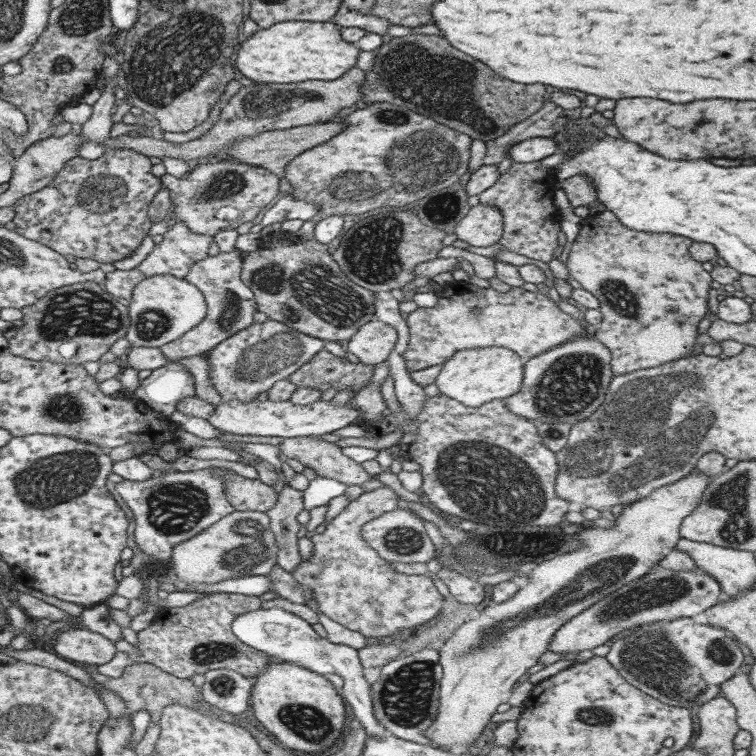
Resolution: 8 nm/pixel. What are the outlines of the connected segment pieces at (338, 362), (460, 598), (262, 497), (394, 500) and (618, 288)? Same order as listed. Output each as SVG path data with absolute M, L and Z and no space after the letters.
M324 348L294 371L288 380L297 387L310 387L321 391L332 387L339 392L351 386L353 390L351 401L354 401L355 394L371 382L373 372L374 366L362 362L352 363Z
M442 568L436 575L448 586L450 599L455 603L477 605L484 600L484 587L475 577L466 577L450 568Z
M222 468L221 476L227 485L227 498L236 511L267 512L274 508L279 500L273 486L263 484L260 480L249 480L232 470Z
M385 486L384 488L376 488L373 492L365 492L361 496L358 496L358 498L346 506L346 508L344 508L344 510L342 510L342 512L340 512L340 514L333 518L328 524L323 524L323 528L312 536L311 541L314 543L314 555L311 557L312 559L303 559L300 567L292 572L292 577L298 581L298 585L302 585L302 591L308 595L308 602L311 603L311 607L313 607L318 613L322 613L323 615L328 616L328 618L342 624L342 626L353 631L360 632L360 634L364 635L369 641L380 641L382 637L387 636L402 638L419 630L429 630L431 628L436 630L436 616L439 613L444 613L445 609L449 608L448 600L438 591L438 588L435 586L433 580L428 577L428 574L408 575L402 574L402 572L396 572L396 570L391 568L389 562L383 560L372 548L370 548L366 540L362 538L362 527L367 522L382 516L382 514L398 509L398 501L398 494L396 494L394 490Z
M596 209L596 211L583 220L581 229L579 230L576 239L570 244L570 253L566 260L566 266L570 276L580 282L580 286L588 292L598 297L599 310L602 312L602 321L597 326L598 334L595 338L602 338L600 342L604 342L604 346L610 349L611 354L611 371L613 376L622 376L622 374L630 374L638 370L654 368L661 364L666 364L682 358L690 357L696 338L699 336L698 323L708 312L708 294L711 289L712 277L710 273L702 267L702 263L694 260L689 253L689 248L692 246L692 240L686 236L674 236L674 234L654 234L654 232L634 232L630 228L624 228L618 219L610 210Z

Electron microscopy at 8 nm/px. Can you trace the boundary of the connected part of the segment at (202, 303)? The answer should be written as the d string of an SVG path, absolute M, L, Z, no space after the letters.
M169 274L150 276L134 286L127 302L130 326L126 333L132 347L160 348L181 338L206 316L206 299L195 284Z

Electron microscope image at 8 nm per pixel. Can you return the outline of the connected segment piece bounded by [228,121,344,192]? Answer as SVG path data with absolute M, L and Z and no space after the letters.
M326 121L322 124L306 124L306 126L298 126L298 128L288 128L286 132L262 132L254 138L244 138L238 140L234 144L228 146L228 155L237 158L239 162L246 163L262 168L266 168L279 176L280 186L279 191L286 192L292 188L288 179L284 176L286 164L290 160L294 160L294 156L302 154L302 152L312 146L318 146L322 142L326 142L332 136L336 136L338 132L342 132L344 125L339 121Z

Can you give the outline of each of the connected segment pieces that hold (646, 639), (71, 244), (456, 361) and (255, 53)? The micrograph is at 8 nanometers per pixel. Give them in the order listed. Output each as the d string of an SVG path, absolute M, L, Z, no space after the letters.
M678 617L632 628L624 638L612 640L605 657L641 692L661 699L665 704L694 710L720 695L722 684L734 678L746 652L730 631L710 624L697 624L692 617Z
M108 150L96 160L86 160L80 156L70 158L50 184L22 196L13 204L16 212L12 220L16 224L14 231L64 256L72 254L75 258L92 258L106 264L122 260L135 252L153 225L148 216L148 206L163 182L161 177L152 173L152 165L150 158L134 150Z
M502 347L464 349L454 353L442 366L434 380L440 394L469 406L478 407L491 400L505 400L515 395L524 380L524 359L518 353Z
M286 21L276 23L270 28L260 29L248 36L237 50L236 66L244 77L254 83L293 84L306 80L337 80L357 64L359 47L342 39L341 26L331 22Z

